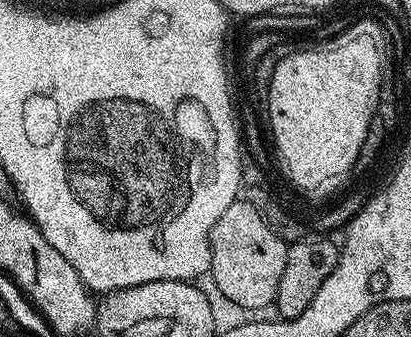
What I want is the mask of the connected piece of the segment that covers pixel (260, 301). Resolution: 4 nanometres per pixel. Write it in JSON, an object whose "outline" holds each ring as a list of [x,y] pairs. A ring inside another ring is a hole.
{"outline":[[[234,202],[213,226],[213,234],[209,238],[211,244],[211,264],[209,274],[217,285],[217,290],[229,302],[234,302],[241,310],[261,310],[264,306],[272,307],[279,292],[278,274],[282,268],[282,247],[277,238],[265,229],[260,218],[247,205],[236,205]]]}

